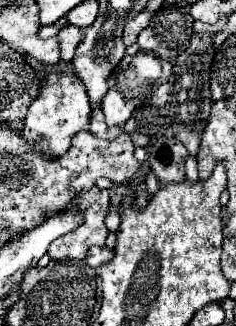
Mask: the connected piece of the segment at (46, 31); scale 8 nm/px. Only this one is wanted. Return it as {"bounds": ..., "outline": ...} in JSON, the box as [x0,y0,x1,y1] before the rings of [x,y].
{"bounds":[38,17,68,39],"outline":[[[63,17],[54,24],[41,26],[40,30],[38,31],[38,37],[42,39],[54,37],[67,24],[68,24],[67,17]]]}

